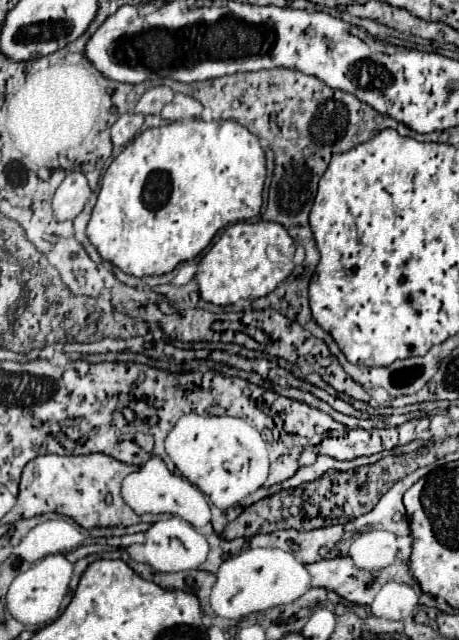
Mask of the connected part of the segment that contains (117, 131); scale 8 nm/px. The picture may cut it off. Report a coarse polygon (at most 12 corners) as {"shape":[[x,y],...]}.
{"shape":[[123,114],[111,126],[113,146],[129,144],[141,114]]}

